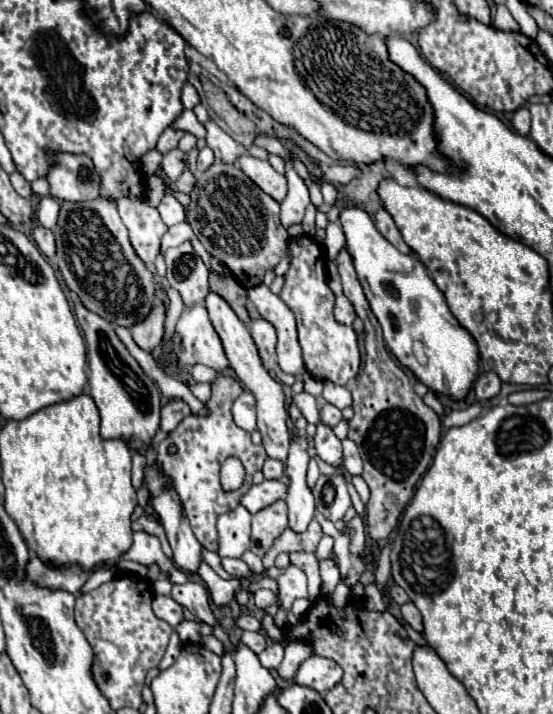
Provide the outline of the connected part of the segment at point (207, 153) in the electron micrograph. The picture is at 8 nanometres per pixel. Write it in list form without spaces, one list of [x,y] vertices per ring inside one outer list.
[[[203,147],[197,157],[197,171],[205,171],[213,165],[213,151],[209,147]]]

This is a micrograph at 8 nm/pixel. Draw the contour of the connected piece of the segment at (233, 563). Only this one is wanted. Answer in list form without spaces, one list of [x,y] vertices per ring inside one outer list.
[[[221,559],[221,565],[223,565],[223,569],[229,575],[245,575],[245,577],[251,577],[249,567],[241,559]]]

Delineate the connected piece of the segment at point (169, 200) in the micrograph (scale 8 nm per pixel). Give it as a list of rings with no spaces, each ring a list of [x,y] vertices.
[[[165,195],[165,197],[163,197],[163,201],[161,201],[161,205],[157,207],[157,211],[159,211],[159,215],[161,215],[161,219],[163,219],[163,223],[165,223],[167,227],[173,227],[173,225],[177,225],[177,223],[181,223],[181,221],[185,219],[185,209],[183,209],[181,203],[179,203],[175,197],[171,197],[171,195]]]

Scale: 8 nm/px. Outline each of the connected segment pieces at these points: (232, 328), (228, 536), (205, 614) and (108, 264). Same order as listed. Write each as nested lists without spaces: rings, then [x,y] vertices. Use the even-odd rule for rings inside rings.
[[[209,293],[207,295],[207,301],[205,301],[205,307],[209,311],[209,319],[223,343],[223,349],[225,349],[225,355],[229,359],[229,367],[235,371],[235,377],[239,379],[239,383],[243,387],[247,387],[255,401],[257,401],[257,429],[263,437],[261,445],[265,447],[267,455],[271,459],[279,459],[279,461],[285,461],[287,459],[287,451],[289,451],[289,441],[291,441],[291,435],[289,435],[289,427],[287,427],[287,407],[285,407],[285,393],[283,393],[283,387],[279,381],[275,381],[267,369],[263,367],[261,363],[261,357],[259,357],[259,351],[257,351],[257,345],[249,333],[249,329],[245,327],[245,323],[233,313],[233,309],[225,303],[225,299],[221,299],[219,295],[215,293]]]
[[[241,505],[217,519],[219,557],[241,557],[249,549],[249,525],[251,513]]]
[[[189,581],[185,585],[173,585],[173,591],[171,591],[171,597],[183,605],[185,609],[189,609],[199,621],[207,623],[213,627],[213,637],[217,637],[223,647],[225,647],[225,653],[233,653],[237,647],[229,641],[229,635],[227,631],[219,625],[219,621],[215,619],[213,611],[211,611],[211,605],[209,605],[209,593],[207,589],[201,585],[201,583],[195,583],[195,581]]]
[[[101,195],[93,201],[63,203],[53,235],[57,241],[57,267],[67,287],[77,293],[89,311],[125,327],[147,315],[155,301],[153,275],[135,255],[115,199]]]

